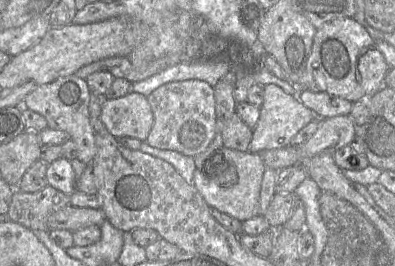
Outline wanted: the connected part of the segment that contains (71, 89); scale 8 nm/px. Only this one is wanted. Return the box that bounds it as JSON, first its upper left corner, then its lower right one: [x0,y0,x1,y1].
[22,75,96,165]

